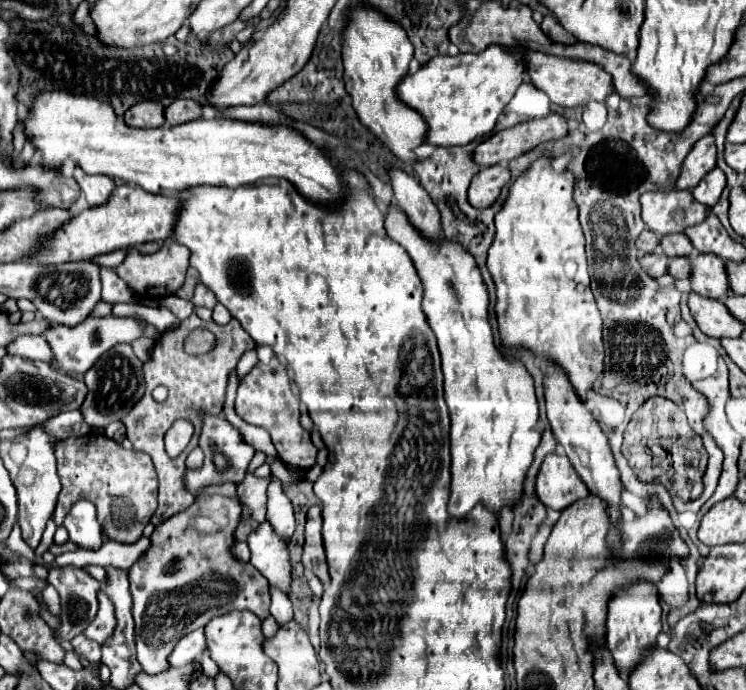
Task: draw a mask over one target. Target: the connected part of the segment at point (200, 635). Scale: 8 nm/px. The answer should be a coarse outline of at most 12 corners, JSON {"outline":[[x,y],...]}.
{"outline":[[197,629],[179,641],[171,663],[193,663],[205,649],[205,633]]}

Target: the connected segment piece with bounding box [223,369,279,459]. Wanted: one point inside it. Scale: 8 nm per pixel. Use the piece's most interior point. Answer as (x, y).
(259, 438)

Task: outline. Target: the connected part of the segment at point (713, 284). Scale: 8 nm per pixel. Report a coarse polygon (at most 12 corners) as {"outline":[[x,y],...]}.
{"outline":[[711,253],[691,259],[691,291],[729,295],[725,261]]}

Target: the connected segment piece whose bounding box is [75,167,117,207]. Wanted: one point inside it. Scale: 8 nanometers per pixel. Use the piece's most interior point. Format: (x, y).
(96, 188)

